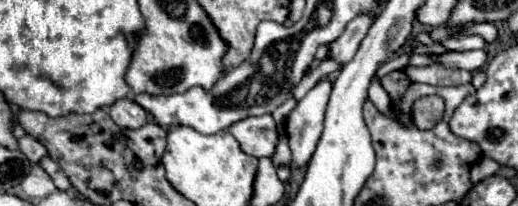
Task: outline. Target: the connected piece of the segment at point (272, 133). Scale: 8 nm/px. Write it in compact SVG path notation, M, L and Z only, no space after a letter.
M272 115L246 117L230 125L228 131L236 137L240 149L254 157L272 157L278 143L278 131L274 127Z

